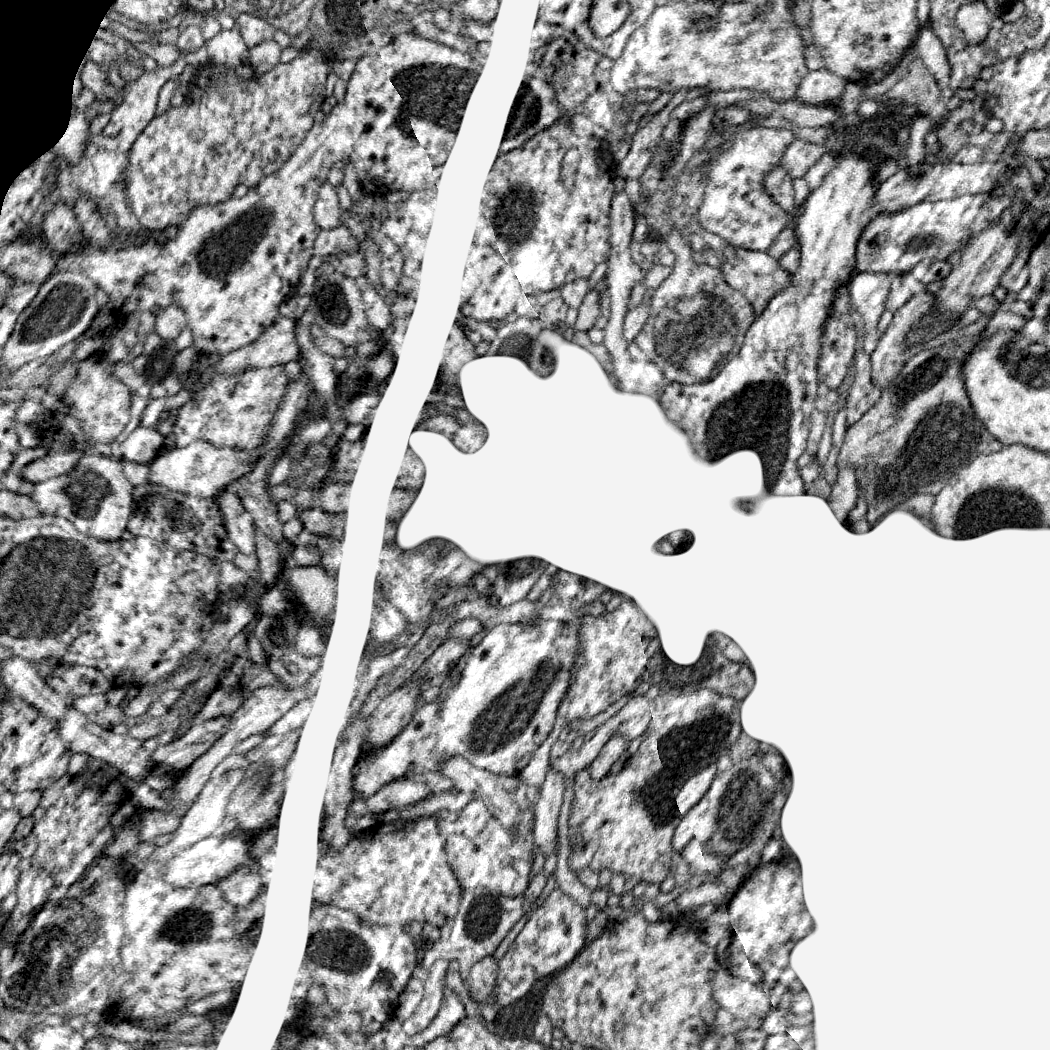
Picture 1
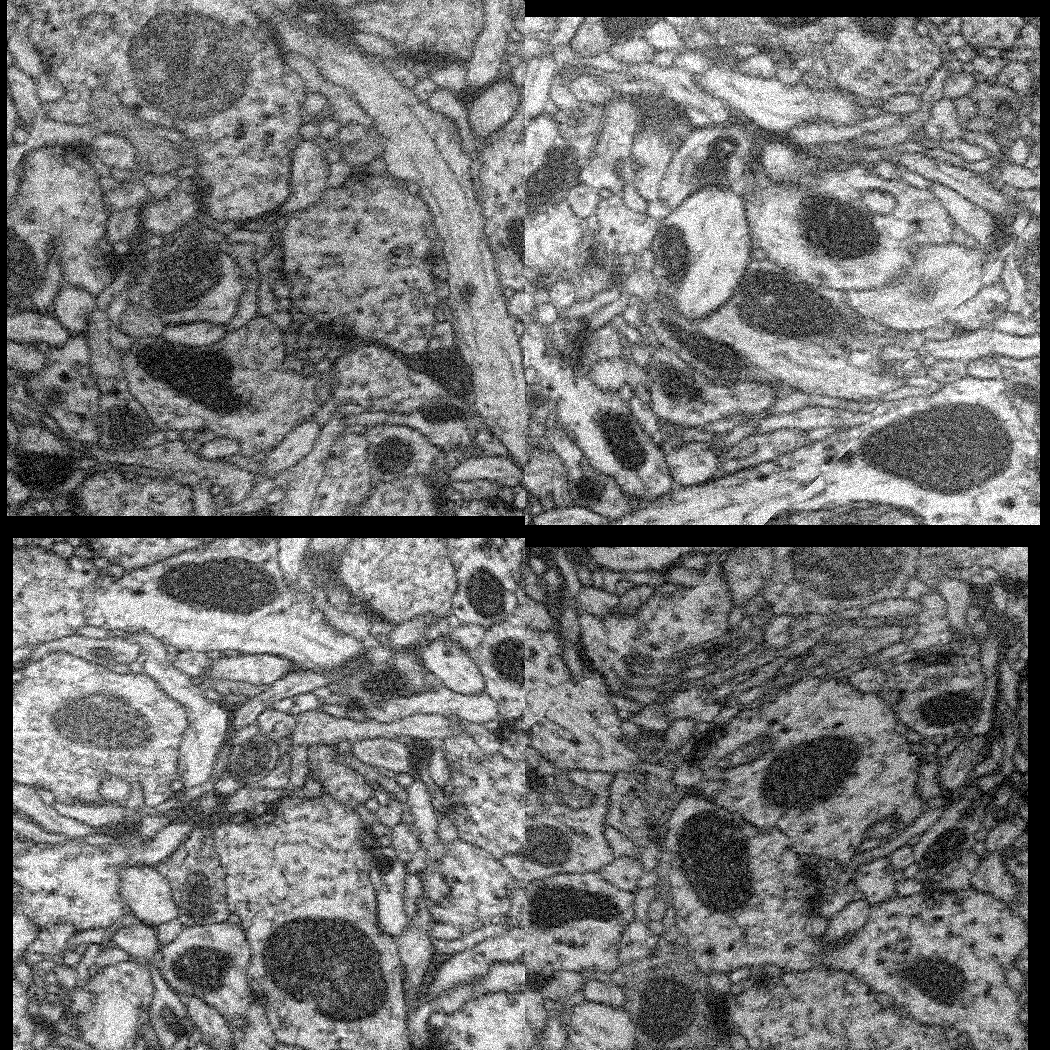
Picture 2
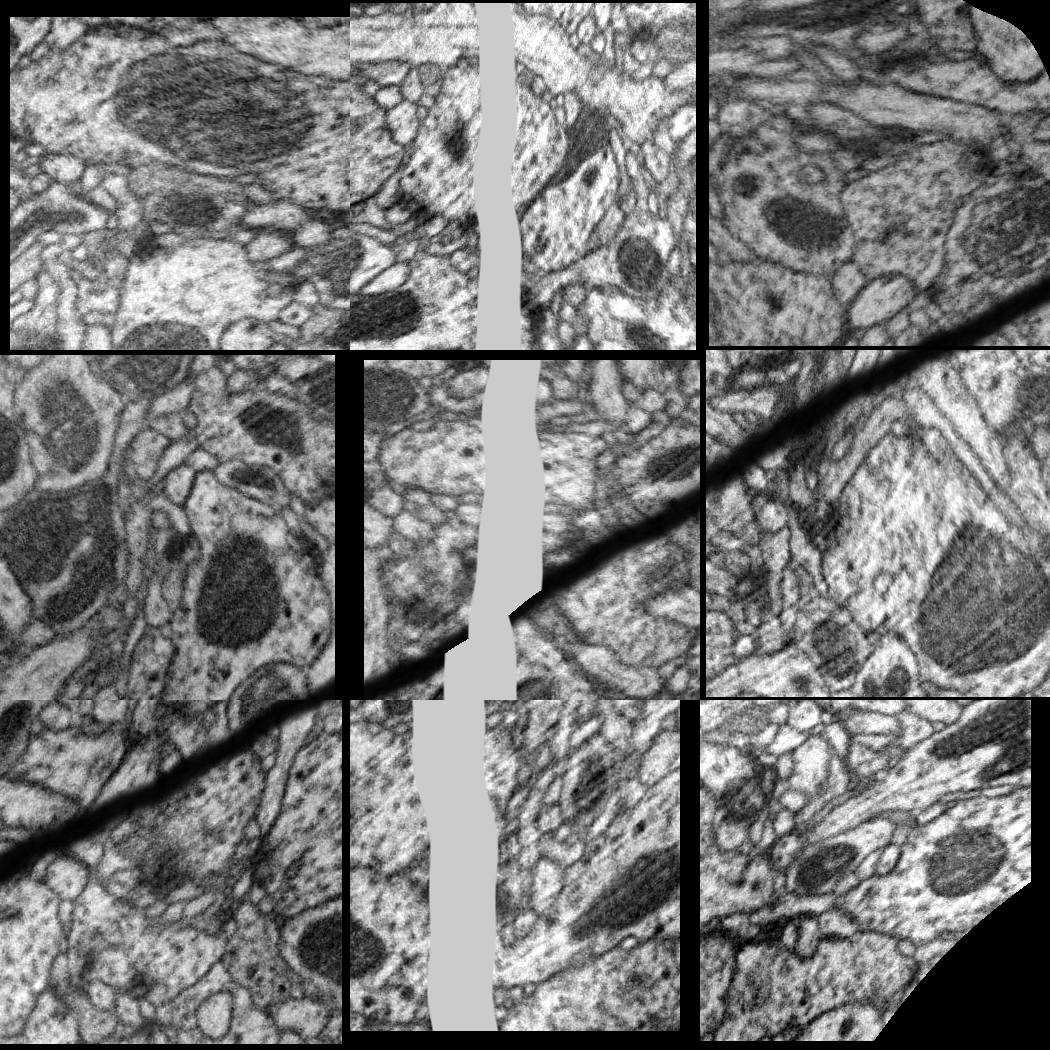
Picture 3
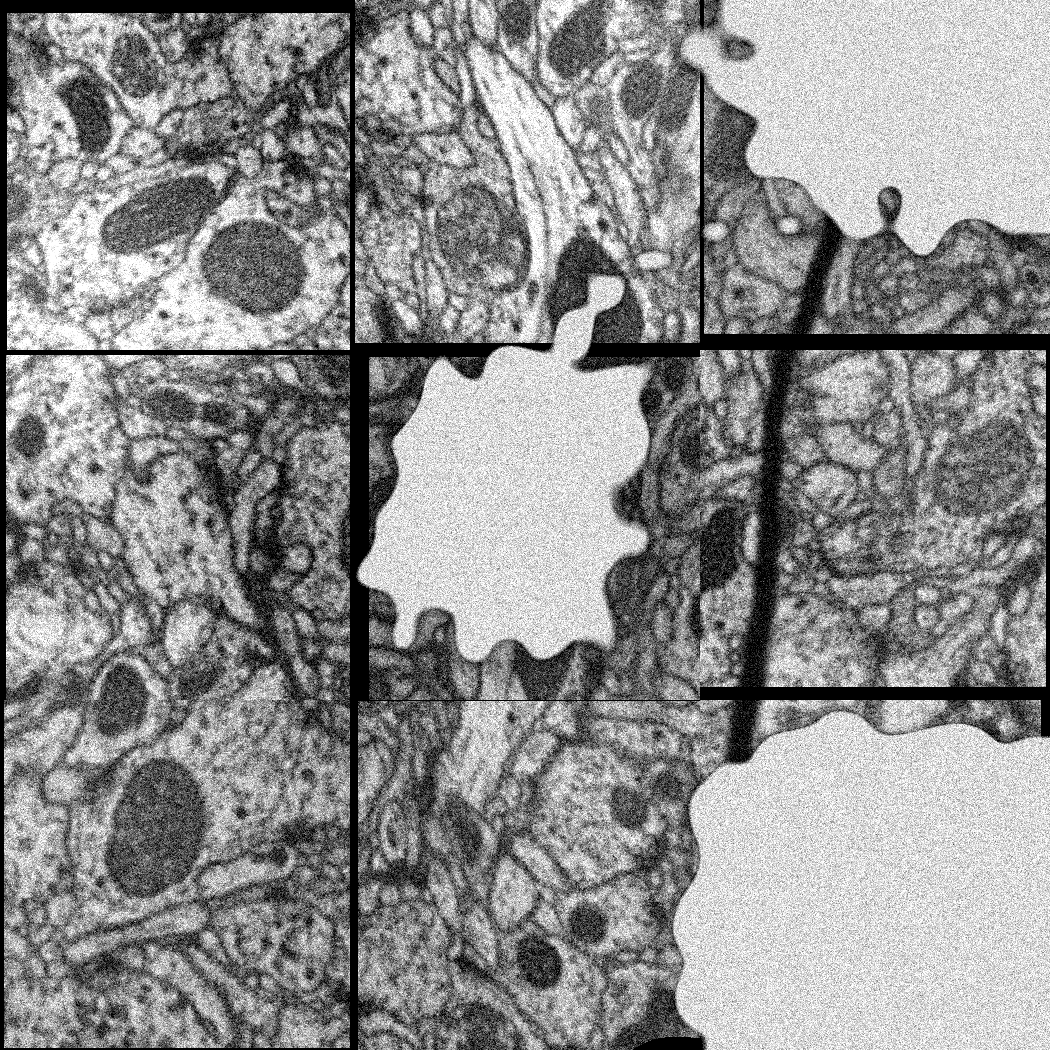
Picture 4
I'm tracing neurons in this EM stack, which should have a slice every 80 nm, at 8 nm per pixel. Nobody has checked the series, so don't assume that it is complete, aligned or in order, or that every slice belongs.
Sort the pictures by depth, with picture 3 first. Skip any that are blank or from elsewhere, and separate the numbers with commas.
3, 1, 2, 4

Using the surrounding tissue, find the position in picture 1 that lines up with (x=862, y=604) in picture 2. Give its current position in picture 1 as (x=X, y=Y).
(x=646, y=317)

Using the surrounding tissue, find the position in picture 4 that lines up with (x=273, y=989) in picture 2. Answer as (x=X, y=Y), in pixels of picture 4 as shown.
(x=120, y=782)

